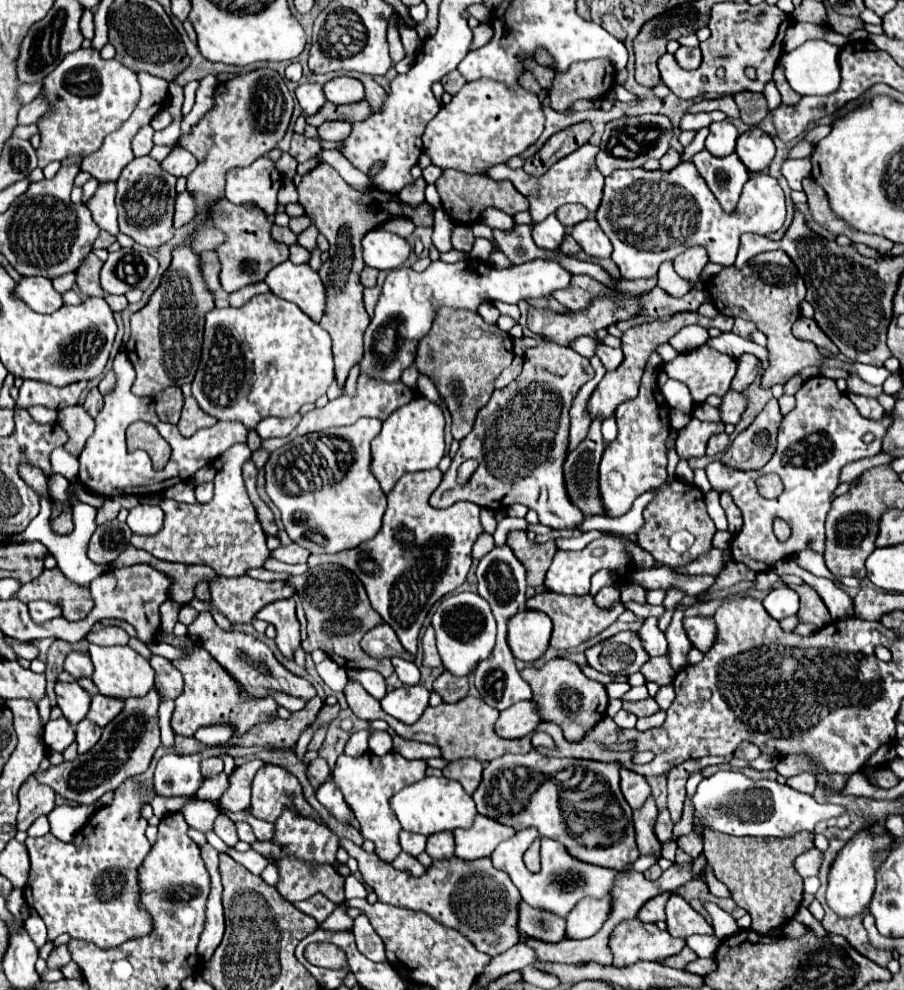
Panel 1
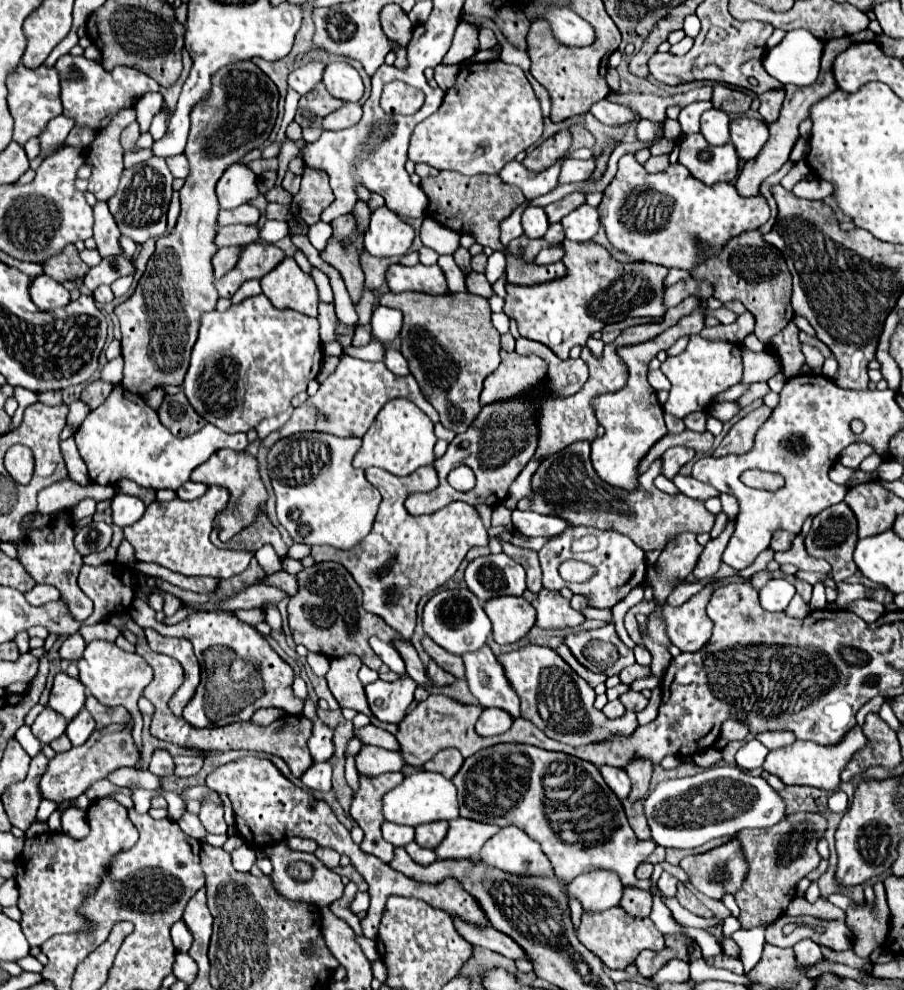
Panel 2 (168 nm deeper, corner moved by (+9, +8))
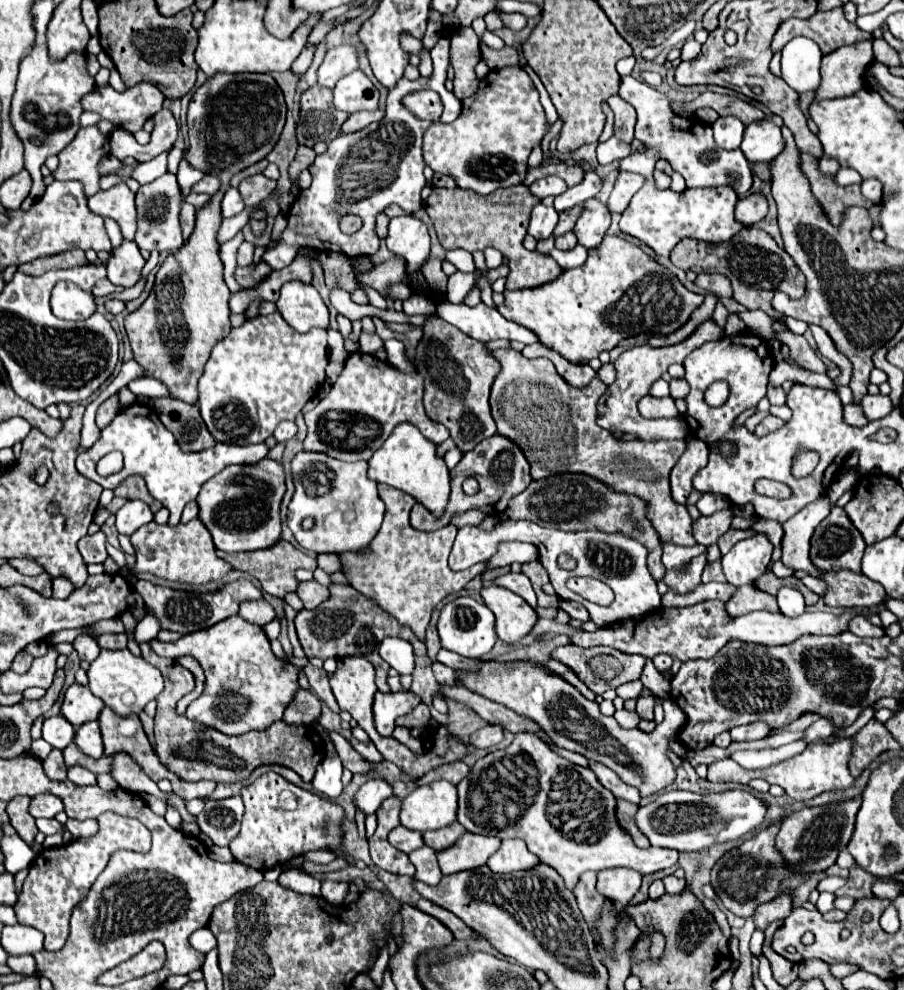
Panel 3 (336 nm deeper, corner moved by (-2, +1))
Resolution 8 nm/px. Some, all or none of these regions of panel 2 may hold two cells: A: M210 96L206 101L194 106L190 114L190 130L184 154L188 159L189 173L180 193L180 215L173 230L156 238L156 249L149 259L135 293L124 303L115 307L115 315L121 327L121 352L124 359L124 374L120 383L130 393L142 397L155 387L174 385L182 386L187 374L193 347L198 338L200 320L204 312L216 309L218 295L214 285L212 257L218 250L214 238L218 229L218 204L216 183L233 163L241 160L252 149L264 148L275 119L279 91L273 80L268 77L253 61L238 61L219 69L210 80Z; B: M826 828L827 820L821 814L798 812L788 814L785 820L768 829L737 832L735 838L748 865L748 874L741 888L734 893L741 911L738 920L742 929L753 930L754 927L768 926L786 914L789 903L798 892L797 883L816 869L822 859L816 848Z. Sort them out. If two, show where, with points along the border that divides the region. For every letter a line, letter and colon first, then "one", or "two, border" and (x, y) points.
A: one
B: one

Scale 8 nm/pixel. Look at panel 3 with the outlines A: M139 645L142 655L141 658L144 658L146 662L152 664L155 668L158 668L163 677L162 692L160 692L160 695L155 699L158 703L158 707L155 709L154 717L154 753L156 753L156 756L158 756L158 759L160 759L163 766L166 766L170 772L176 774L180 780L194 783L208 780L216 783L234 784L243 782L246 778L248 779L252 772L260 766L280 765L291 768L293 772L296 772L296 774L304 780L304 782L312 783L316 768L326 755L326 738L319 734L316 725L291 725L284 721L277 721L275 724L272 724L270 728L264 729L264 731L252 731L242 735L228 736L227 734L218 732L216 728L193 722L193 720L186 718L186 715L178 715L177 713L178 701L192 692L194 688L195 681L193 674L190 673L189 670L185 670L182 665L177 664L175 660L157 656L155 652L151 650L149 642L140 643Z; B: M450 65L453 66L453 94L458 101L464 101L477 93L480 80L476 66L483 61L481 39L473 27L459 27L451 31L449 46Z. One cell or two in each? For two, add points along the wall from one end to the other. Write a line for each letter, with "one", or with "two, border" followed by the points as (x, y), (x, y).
A: one
B: one

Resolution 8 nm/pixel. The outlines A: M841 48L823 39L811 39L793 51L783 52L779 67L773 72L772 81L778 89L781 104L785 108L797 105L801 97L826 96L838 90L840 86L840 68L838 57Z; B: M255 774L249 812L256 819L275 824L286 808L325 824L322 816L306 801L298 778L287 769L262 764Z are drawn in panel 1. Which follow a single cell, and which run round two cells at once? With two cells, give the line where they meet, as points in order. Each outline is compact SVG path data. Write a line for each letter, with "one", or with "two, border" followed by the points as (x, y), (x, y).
A: two, border (779, 66), (785, 80), (801, 96)
B: one

